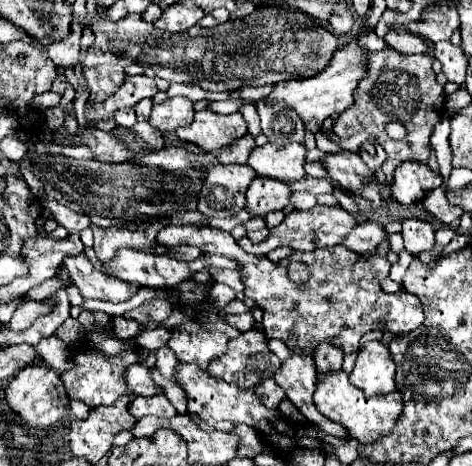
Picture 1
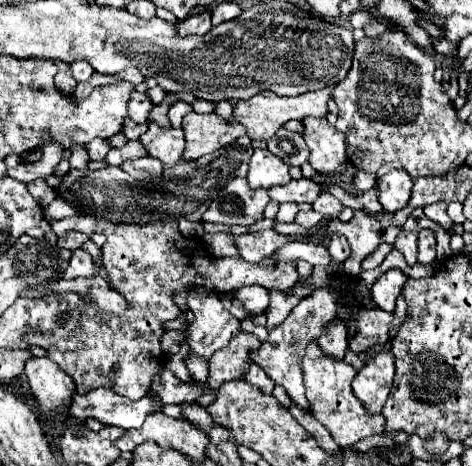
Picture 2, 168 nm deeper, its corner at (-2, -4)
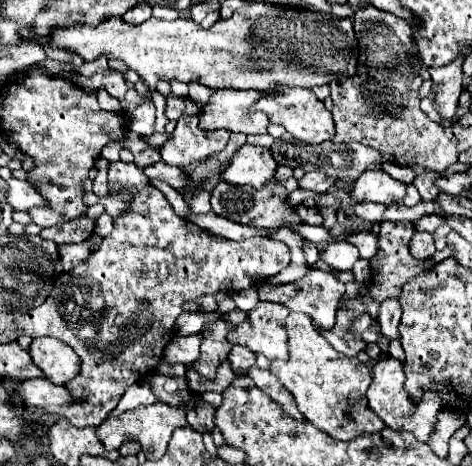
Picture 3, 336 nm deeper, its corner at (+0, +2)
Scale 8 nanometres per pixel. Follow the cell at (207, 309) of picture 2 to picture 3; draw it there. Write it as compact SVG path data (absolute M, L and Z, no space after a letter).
M200 334L194 336L174 336L172 342L164 348L164 362L168 364L186 364L190 366L200 358Z

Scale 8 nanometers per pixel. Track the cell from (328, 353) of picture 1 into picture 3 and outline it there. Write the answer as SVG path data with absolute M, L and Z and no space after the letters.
M318 268L308 270L306 276L300 278L300 280L296 280L296 282L280 284L280 286L268 286L268 284L264 284L264 286L258 288L258 298L260 300L278 302L282 306L288 306L294 312L302 312L302 314L310 316L322 328L332 328L334 326L338 302L342 300L342 296L344 296L344 284L336 276L332 276L328 272L322 272Z

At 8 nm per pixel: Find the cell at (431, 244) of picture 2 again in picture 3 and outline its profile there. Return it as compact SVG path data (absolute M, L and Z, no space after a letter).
M416 232L410 240L410 254L418 260L430 258L436 252L434 248L434 238L430 232Z

